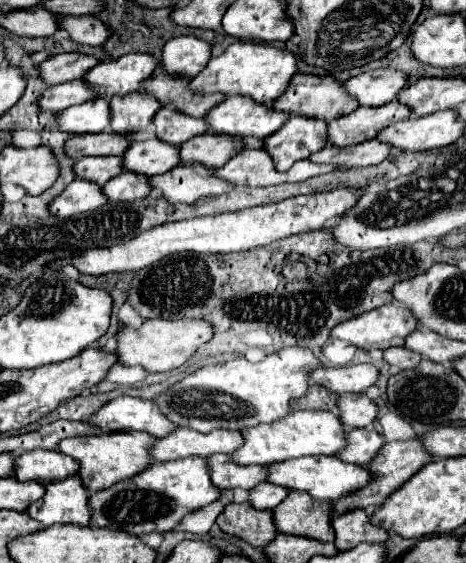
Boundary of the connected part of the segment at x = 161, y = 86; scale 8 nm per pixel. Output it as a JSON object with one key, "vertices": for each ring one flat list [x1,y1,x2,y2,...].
{"vertices":[[155,68,153,74,143,80,143,86,139,92,151,94,163,106,173,106,181,114,189,114,195,118,203,118,203,114,207,114,211,106,217,106,225,98,221,94,209,94,209,96,195,94,187,88,185,78,169,76,161,68]]}

